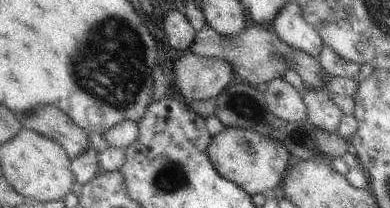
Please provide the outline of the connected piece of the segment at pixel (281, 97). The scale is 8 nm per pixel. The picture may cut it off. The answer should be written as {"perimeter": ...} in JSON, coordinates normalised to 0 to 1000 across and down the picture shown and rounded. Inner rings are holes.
{"perimeter":[[[726,370],[690,389],[674,457],[685,519],[713,572],[736,587],[787,572],[787,514],[774,442],[764,442]]]}

